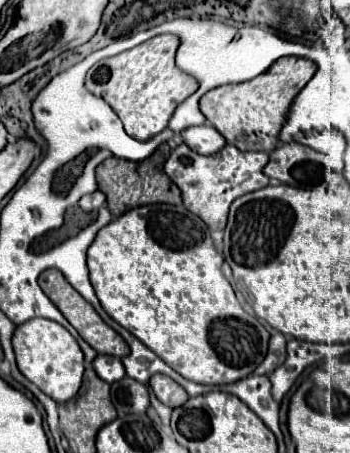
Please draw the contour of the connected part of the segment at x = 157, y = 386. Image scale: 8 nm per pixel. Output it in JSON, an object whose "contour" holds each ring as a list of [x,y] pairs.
{"contour":[[[154,374],[150,378],[150,386],[152,386],[152,392],[160,398],[160,402],[168,404],[170,408],[178,408],[182,404],[186,404],[188,396],[186,396],[186,390],[176,384],[174,380],[170,380],[166,374]]]}

